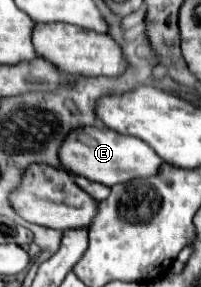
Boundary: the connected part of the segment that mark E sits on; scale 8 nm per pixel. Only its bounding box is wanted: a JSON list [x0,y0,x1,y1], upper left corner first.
[62,125,164,187]

